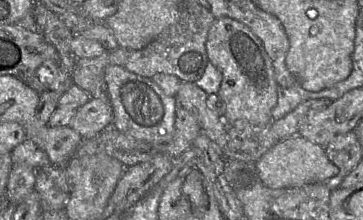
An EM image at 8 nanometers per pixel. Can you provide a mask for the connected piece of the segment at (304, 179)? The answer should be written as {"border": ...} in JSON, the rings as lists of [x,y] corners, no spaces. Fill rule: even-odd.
{"border":[[[299,135],[278,141],[254,164],[261,181],[270,189],[321,184],[339,172],[339,169],[328,160],[323,147]]]}

